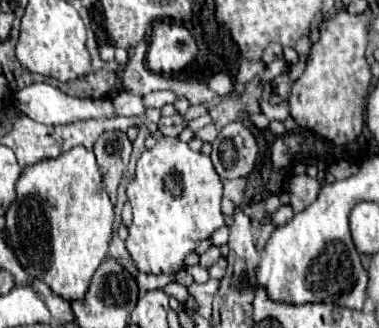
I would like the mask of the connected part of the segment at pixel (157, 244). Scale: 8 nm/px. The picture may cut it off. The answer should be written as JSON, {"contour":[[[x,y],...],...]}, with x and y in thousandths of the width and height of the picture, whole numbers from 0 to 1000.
{"contour":[[[425,421],[361,488],[356,543],[335,561],[351,628],[335,762],[372,829],[456,835],[483,817],[493,774],[594,683],[583,652],[588,555],[536,463],[509,463],[472,421]]]}

